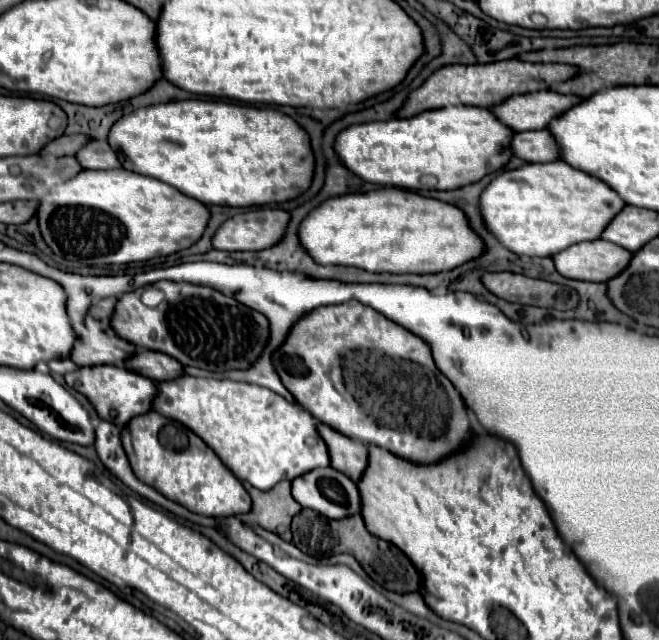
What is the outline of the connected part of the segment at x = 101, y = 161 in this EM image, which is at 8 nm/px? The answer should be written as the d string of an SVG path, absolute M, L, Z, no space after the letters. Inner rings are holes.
M91 140L85 148L77 152L77 158L83 168L93 168L93 170L121 168L119 156L115 156L115 150L107 144L107 140Z

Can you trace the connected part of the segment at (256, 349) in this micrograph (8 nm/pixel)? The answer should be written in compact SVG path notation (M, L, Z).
M161 280L155 286L165 292L165 300L157 308L149 308L139 300L141 292L143 292L143 288L139 288L139 290L123 294L117 300L115 312L111 316L111 328L119 336L123 336L131 344L135 344L135 348L157 350L157 352L163 352L163 354L175 358L177 362L181 362L185 366L197 366L197 368L205 368L211 372L225 372L225 370L233 370L233 368L243 370L243 368L249 368L259 358L259 354L269 338L269 322L263 314L239 304L237 300L233 300L229 296L223 296L221 292L217 292L209 286L195 286L195 284L167 282L167 280Z

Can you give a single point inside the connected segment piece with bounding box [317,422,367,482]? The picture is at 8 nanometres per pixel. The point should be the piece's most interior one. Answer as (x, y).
(349, 456)

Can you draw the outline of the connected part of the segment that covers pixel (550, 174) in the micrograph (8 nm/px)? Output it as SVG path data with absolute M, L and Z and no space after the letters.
M563 160L527 164L523 168L503 172L481 194L481 212L487 228L511 252L527 256L553 256L555 252L561 252L561 248L567 248L571 244L599 240L599 232L603 232L603 228L611 222L611 216L617 216L619 208L623 206L623 198L613 188L607 188L607 184L603 184L601 180L587 176L587 172L571 168L571 164L563 164Z

